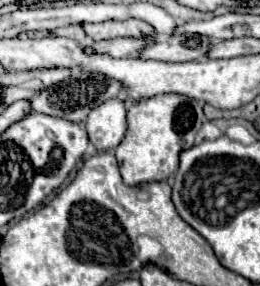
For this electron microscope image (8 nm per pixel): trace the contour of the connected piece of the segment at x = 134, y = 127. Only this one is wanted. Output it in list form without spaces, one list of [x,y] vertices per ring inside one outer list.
[[[155,95],[131,105],[127,111],[127,133],[115,149],[123,181],[131,187],[165,181],[177,171],[177,155],[195,143],[195,135],[199,133],[203,121],[205,115],[201,103],[183,95]]]

